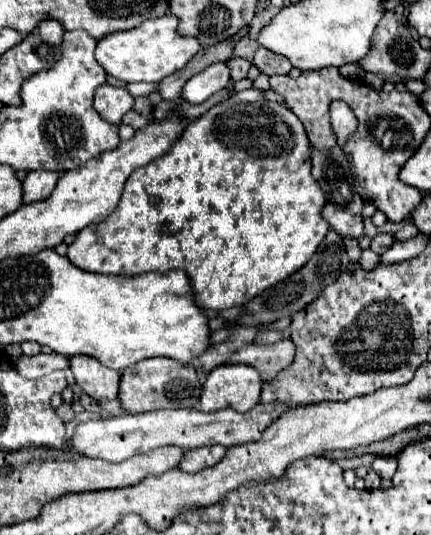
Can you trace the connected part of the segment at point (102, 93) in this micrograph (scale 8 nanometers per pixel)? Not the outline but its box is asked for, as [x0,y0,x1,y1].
[94,84,134,124]

